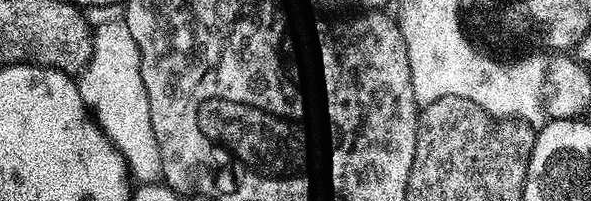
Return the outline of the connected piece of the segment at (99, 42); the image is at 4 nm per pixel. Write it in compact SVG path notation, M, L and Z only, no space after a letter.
M122 19L94 25L89 55L78 73L77 83L88 113L123 156L130 179L136 185L156 183L163 171L149 122L149 104L140 80L139 51Z

